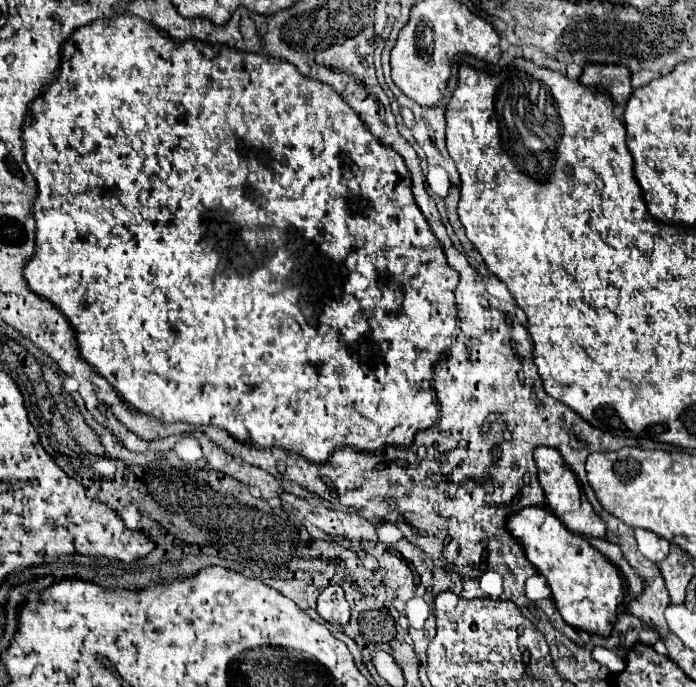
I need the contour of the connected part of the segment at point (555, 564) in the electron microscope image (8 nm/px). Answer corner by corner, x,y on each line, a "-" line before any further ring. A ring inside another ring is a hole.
527,506
517,514
511,514
505,522
505,528
523,548
525,558
537,568
539,574
545,576
561,618
573,628
609,636
615,624
617,606
623,602
625,592
617,568
585,538
567,530
543,506

